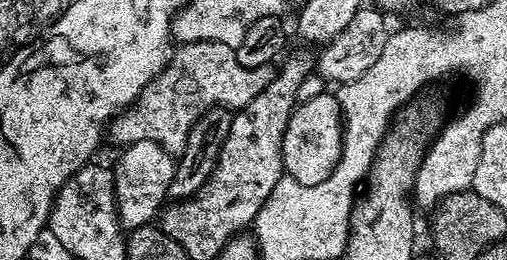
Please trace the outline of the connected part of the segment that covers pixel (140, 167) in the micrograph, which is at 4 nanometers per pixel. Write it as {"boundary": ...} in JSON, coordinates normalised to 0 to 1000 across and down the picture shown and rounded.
{"boundary":[[[266,542],[245,569],[223,662],[223,762],[239,869],[247,881],[296,869],[316,831],[333,765],[333,715],[349,646],[343,600],[306,542]]]}

